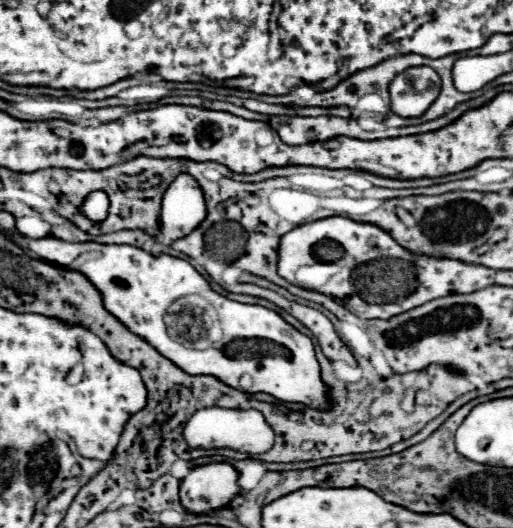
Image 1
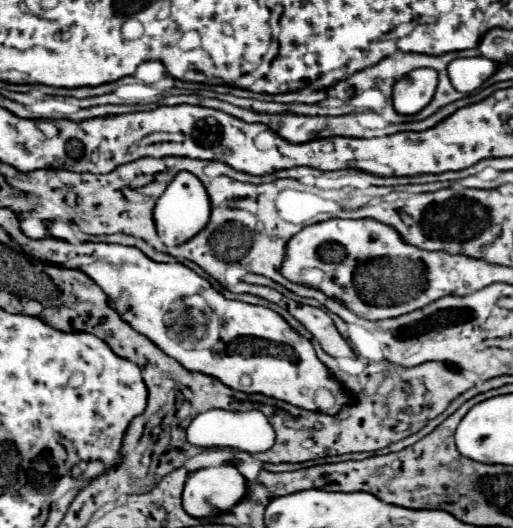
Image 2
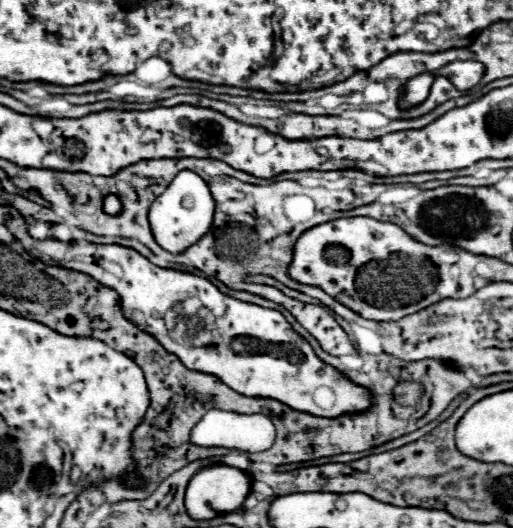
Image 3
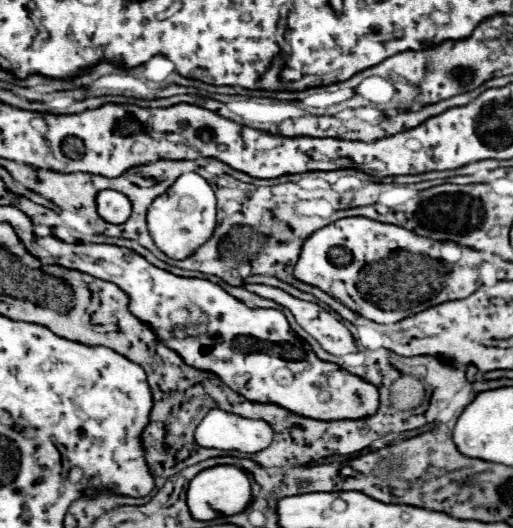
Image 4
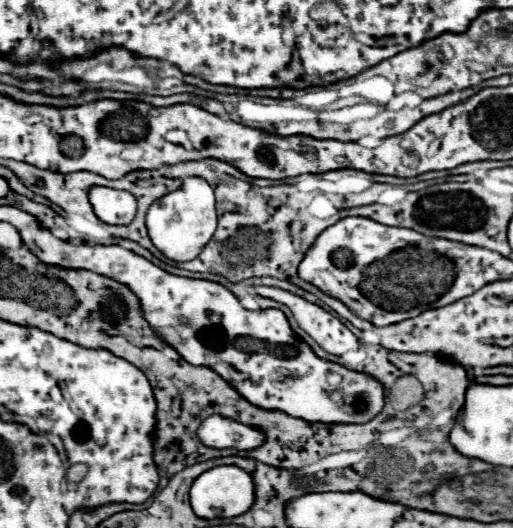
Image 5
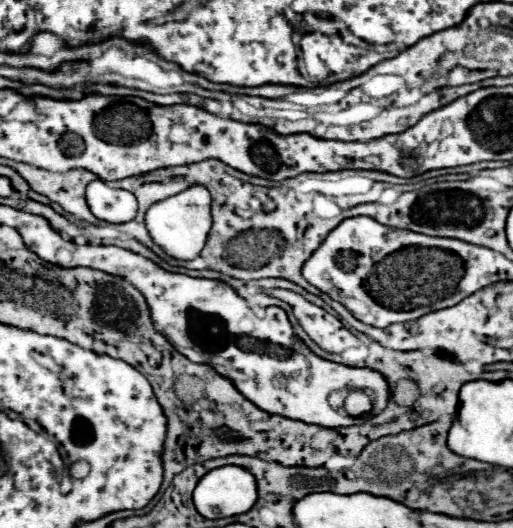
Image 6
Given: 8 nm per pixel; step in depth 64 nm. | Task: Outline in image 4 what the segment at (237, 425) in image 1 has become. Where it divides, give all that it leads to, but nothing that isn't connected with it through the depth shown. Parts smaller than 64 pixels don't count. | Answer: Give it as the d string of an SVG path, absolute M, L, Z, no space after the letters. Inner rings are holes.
M211 410L197 426L194 439L200 447L252 454L272 442L272 428L264 420L248 420L224 410Z

